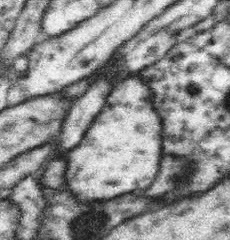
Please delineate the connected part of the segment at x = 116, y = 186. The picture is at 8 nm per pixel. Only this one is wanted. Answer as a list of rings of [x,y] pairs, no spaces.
[[[127,76],[120,79],[111,86],[107,92],[104,106],[95,116],[90,128],[84,134],[84,138],[67,152],[64,156],[68,159],[68,170],[66,170],[66,189],[74,191],[74,195],[80,201],[90,199],[109,199],[130,191],[140,191],[148,188],[158,172],[162,154],[164,131],[163,118],[160,117],[158,109],[154,107],[154,89],[140,77]]]

